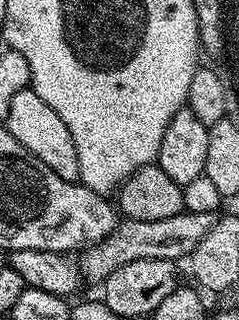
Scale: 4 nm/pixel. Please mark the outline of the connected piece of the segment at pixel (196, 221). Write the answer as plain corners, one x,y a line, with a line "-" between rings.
186,210
159,221
124,219
105,240
88,247
82,253
83,258
80,257
79,260
82,277
88,283
91,281
101,284
116,269
134,260
167,259
177,262
186,259
193,253
195,246
207,234
216,219
217,216
213,213
191,213

